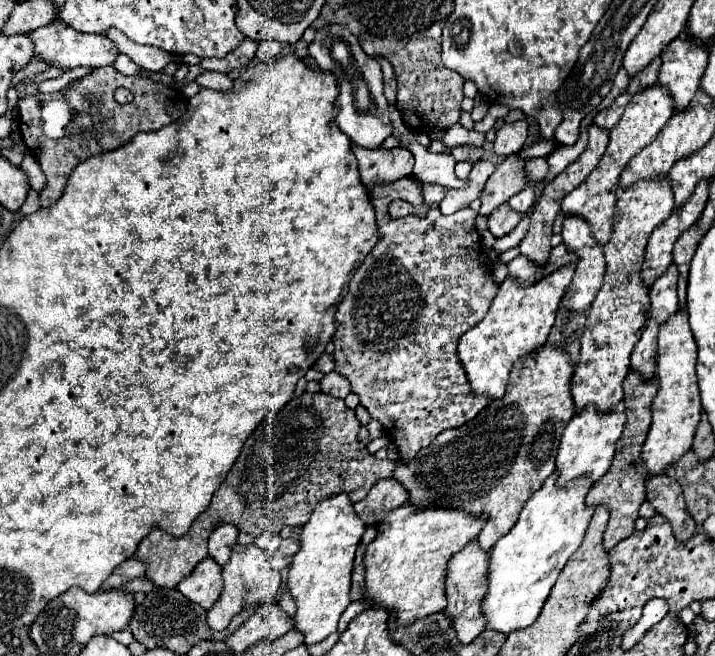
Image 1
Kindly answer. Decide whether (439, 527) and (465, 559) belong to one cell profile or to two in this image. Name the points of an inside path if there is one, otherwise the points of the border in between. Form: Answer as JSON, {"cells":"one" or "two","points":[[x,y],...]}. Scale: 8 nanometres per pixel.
{"cells":"two","points":[[444,611],[448,605],[445,585],[448,564],[452,556],[455,556],[468,542],[477,539]]}

